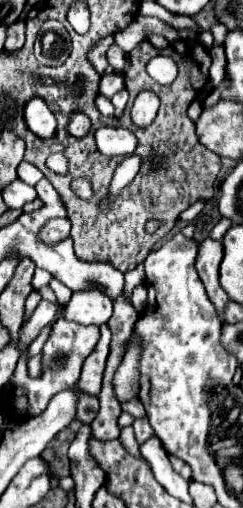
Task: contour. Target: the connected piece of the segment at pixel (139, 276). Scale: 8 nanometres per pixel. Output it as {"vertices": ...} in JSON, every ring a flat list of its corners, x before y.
{"vertices":[[139,264,135,270,129,270,125,272,125,296,127,300,131,302,131,292,133,292,133,286,141,284,145,280,145,270,143,270,143,264]]}

